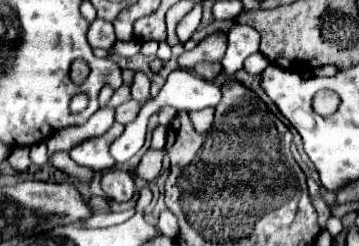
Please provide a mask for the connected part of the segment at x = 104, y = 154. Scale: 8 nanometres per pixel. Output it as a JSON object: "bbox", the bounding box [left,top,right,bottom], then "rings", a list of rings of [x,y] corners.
{"bbox":[70,124,124,172],"rings":[[[114,124],[106,134],[98,136],[98,138],[90,138],[90,140],[78,144],[76,148],[72,148],[70,158],[80,166],[92,168],[94,172],[110,170],[114,166],[114,158],[110,156],[108,148],[122,134],[122,130],[124,130],[122,124]]]}

